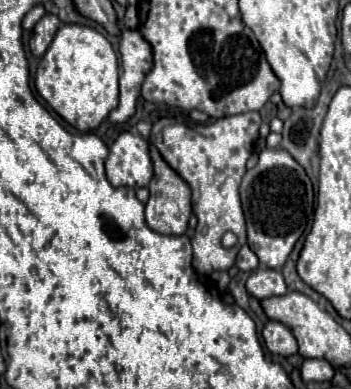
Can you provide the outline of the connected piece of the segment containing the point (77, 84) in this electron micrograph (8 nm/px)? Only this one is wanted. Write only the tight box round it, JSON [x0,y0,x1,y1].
[35,24,119,132]

